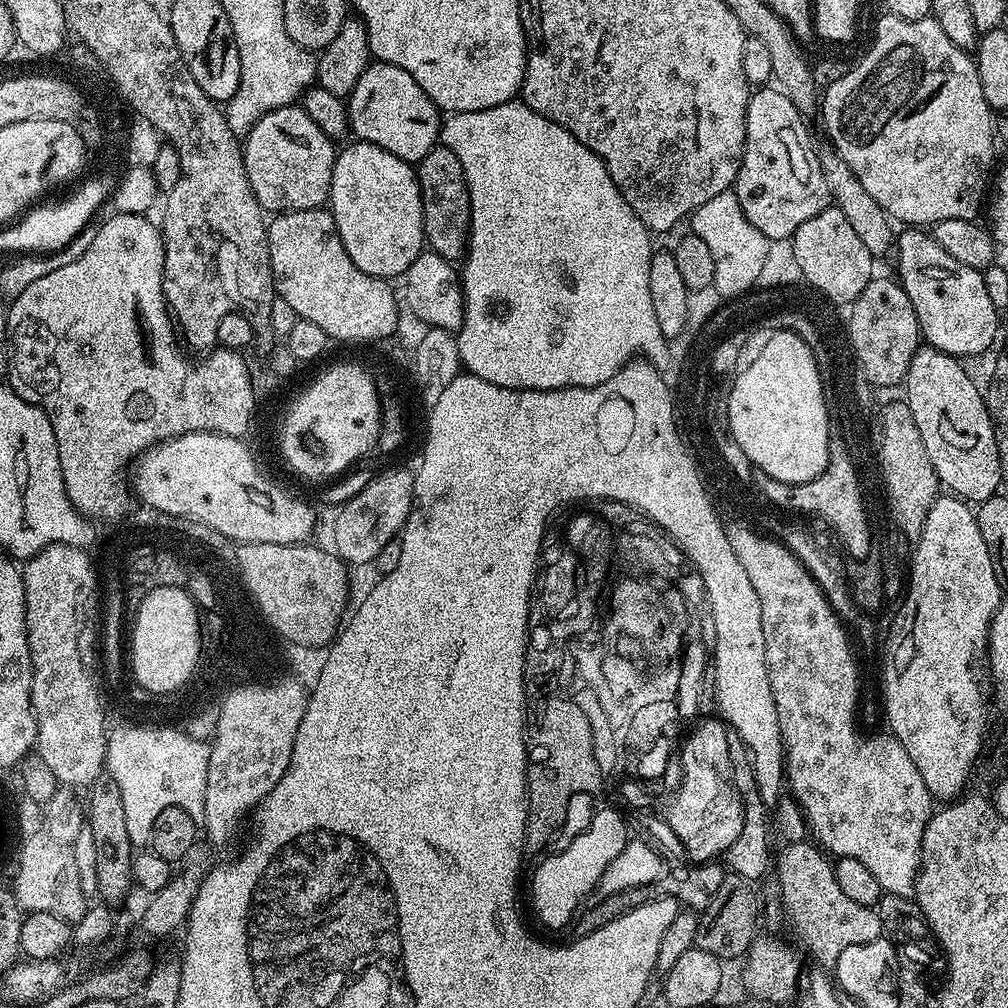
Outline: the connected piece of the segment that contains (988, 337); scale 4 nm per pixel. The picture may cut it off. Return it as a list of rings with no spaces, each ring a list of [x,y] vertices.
[[[904,230],[894,240],[894,257],[896,268],[900,271],[898,281],[909,295],[913,303],[914,313],[920,323],[920,335],[926,341],[927,347],[937,348],[946,354],[957,358],[964,356],[980,356],[996,340],[996,316],[998,310],[994,302],[990,302],[990,293],[986,290],[984,273],[979,268],[971,268],[958,258],[950,258],[936,239],[924,230]]]

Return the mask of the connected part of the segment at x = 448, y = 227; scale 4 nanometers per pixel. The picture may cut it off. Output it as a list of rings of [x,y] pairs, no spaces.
[[[443,146],[431,148],[415,165],[416,177],[422,194],[424,239],[427,247],[443,259],[463,261],[468,251],[468,236],[472,232],[472,207],[466,174],[458,154]]]

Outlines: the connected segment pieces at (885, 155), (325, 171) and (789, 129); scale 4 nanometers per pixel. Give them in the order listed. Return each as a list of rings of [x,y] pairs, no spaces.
[[[931,18],[911,24],[900,23],[900,20],[896,19],[884,20],[884,23],[880,24],[879,39],[874,49],[872,55],[868,56],[868,60],[865,60],[856,72],[847,79],[833,79],[824,90],[828,102],[822,106],[822,113],[824,113],[824,128],[832,139],[831,147],[845,160],[850,170],[865,186],[867,193],[893,221],[901,220],[904,226],[931,226],[946,218],[975,221],[979,217],[976,215],[979,214],[980,207],[982,209],[985,207],[986,197],[990,192],[990,181],[994,176],[992,163],[995,162],[996,150],[998,151],[997,121],[992,120],[994,110],[988,105],[986,98],[982,98],[982,82],[978,78],[975,59],[965,49],[954,46],[954,42],[946,38],[942,26],[938,26],[938,22]]]
[[[303,107],[279,108],[263,116],[243,137],[242,151],[246,178],[254,190],[254,198],[265,213],[301,212],[319,208],[328,200],[337,149],[334,147],[334,141],[326,134],[322,134],[322,130],[318,130],[318,126],[314,126],[314,118],[310,118],[310,114],[306,114]]]
[[[760,86],[749,95],[744,157],[734,191],[746,219],[772,242],[787,241],[802,222],[830,204],[820,158],[804,122],[805,117],[779,87]]]

